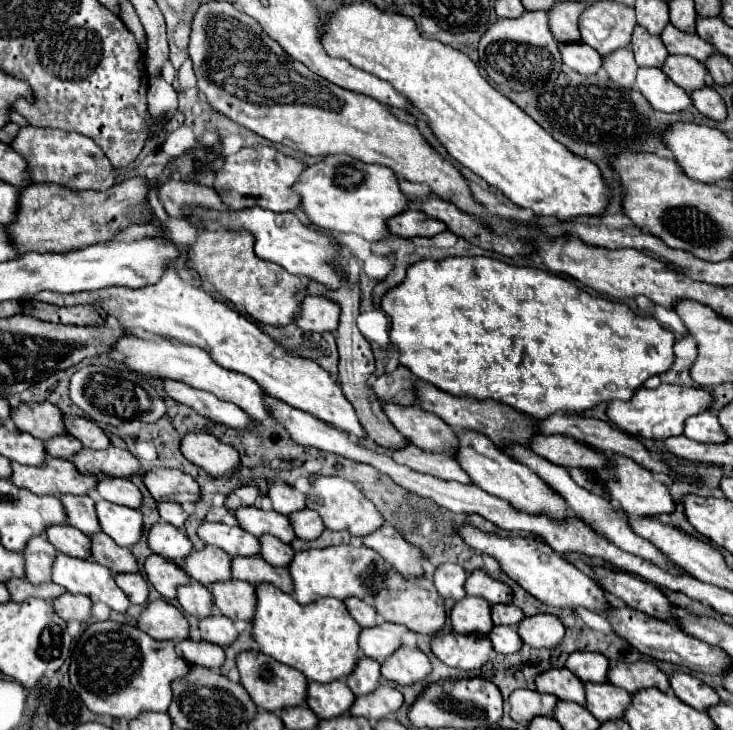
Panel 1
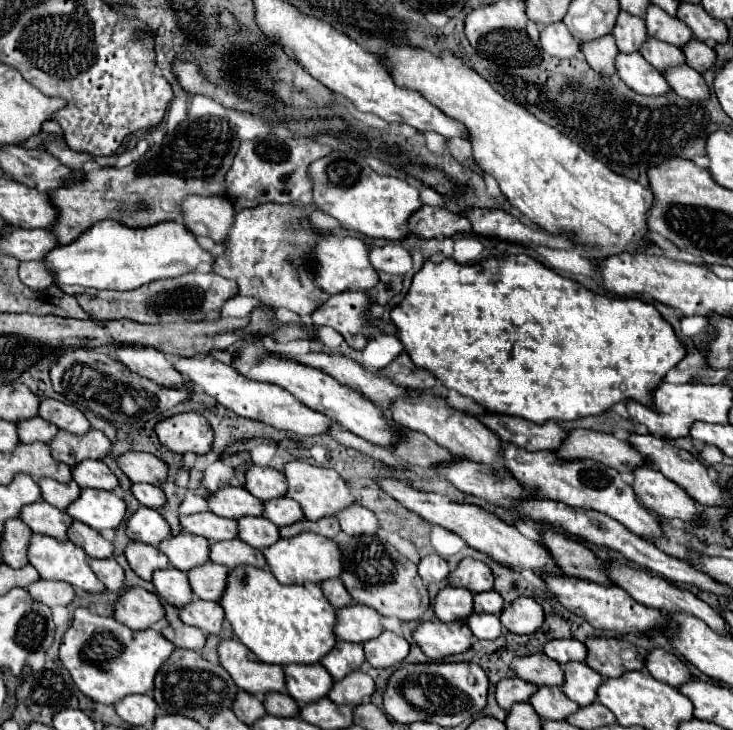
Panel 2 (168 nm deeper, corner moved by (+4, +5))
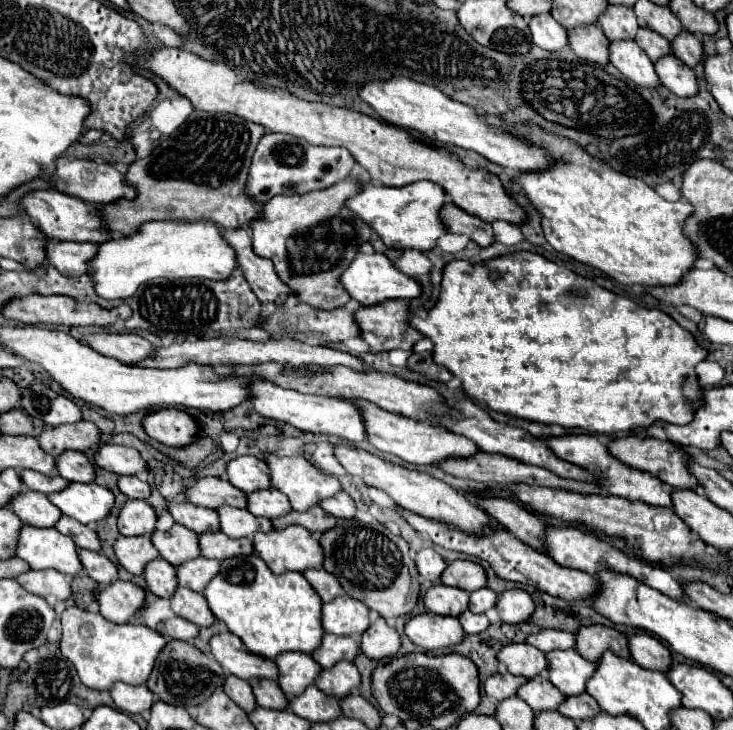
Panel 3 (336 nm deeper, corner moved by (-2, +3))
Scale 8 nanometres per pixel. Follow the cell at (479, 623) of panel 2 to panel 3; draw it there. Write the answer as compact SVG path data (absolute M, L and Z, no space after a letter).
M463 611L457 619L465 633L481 633L489 625L489 619L485 615L475 615L471 611Z

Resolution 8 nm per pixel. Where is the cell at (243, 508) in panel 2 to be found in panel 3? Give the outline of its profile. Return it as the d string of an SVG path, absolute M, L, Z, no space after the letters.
M201 477L195 479L187 491L183 493L187 501L201 505L201 507L219 507L219 505L231 505L231 507L245 507L247 499L241 489L235 489L229 485L229 481L219 477Z

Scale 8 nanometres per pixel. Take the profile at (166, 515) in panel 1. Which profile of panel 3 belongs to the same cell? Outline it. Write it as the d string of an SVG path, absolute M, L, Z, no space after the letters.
M123 475L123 477L119 477L117 479L117 487L129 499L147 499L149 493L151 493L149 485L145 481L137 479L135 475Z

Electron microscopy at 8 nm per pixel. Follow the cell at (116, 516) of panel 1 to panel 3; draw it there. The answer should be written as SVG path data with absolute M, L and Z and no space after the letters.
M69 483L59 493L49 493L49 501L67 517L79 523L97 523L105 519L113 507L113 493L101 485L93 483Z

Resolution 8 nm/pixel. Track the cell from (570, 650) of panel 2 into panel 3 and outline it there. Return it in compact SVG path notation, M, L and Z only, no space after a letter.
M539 629L527 637L527 643L541 649L543 653L555 649L573 649L573 633L559 629Z

